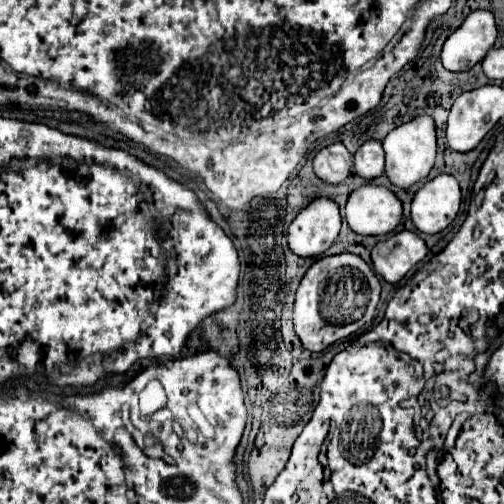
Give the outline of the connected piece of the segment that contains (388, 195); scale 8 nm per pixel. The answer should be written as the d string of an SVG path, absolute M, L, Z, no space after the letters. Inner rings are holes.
M378 184L356 188L346 202L346 220L350 228L364 236L380 236L392 232L402 218L402 202L396 194Z

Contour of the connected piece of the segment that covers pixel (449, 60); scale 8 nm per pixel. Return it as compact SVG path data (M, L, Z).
M472 10L446 38L440 58L446 70L460 72L480 62L496 42L496 24L490 10Z

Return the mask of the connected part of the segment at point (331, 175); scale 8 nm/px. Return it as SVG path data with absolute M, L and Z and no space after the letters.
M334 142L322 148L314 158L314 172L320 180L328 184L340 184L350 174L352 154L342 142Z

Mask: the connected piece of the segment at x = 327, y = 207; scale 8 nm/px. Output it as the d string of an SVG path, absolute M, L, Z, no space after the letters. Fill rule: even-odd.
M326 196L314 198L288 228L288 246L296 256L320 256L338 238L342 226L338 204Z

